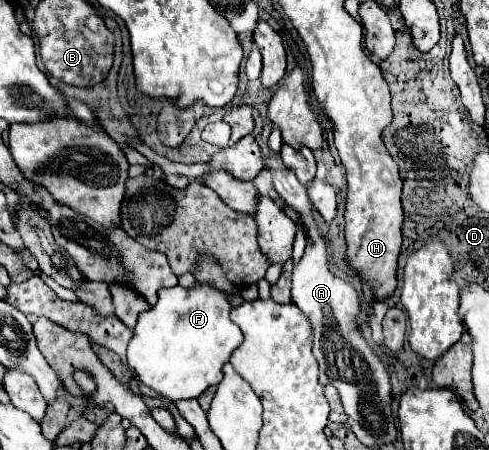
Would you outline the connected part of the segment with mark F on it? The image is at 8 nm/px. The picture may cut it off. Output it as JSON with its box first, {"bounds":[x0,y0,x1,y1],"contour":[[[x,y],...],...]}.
{"bounds":[127,284,243,402],"contour":[[[195,284],[191,288],[175,286],[161,288],[159,300],[147,312],[141,312],[133,338],[127,348],[127,362],[137,372],[139,380],[159,392],[161,396],[177,402],[181,398],[199,398],[209,386],[217,386],[223,380],[223,364],[231,352],[243,342],[241,330],[231,322],[231,304],[223,290],[209,284]]]}

